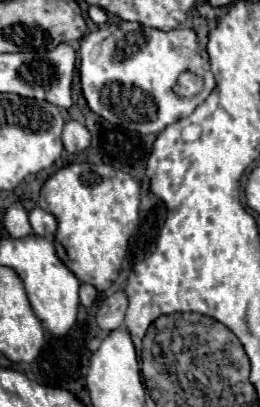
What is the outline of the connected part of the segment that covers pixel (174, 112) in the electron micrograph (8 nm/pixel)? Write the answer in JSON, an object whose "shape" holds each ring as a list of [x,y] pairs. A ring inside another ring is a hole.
{"shape":[[[138,22],[110,24],[104,30],[90,32],[82,40],[80,82],[92,112],[116,126],[136,130],[140,134],[158,134],[172,122],[190,116],[216,86],[208,56],[200,48],[194,28],[162,32],[140,26]],[[182,72],[194,72],[202,76],[202,92],[192,98],[178,96],[174,86]]]}

